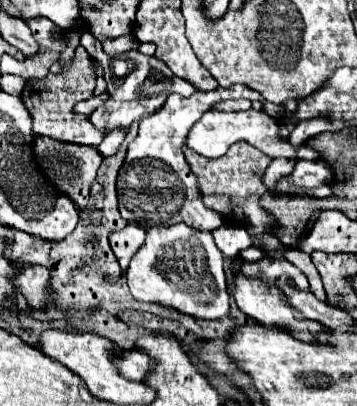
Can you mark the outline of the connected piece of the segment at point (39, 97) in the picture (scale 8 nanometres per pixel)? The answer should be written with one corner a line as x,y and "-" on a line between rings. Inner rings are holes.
82,45
76,49
76,57
74,57
74,61
70,63
68,69
62,69
56,75
48,73
44,79
38,79
38,81
28,81
24,91
22,91
22,101
32,115
34,133
36,135
46,135
46,137
62,141
62,143
78,143
78,145
98,147
104,137
90,125
86,115
76,115
72,111
74,103
92,97
94,85
96,85
94,61

